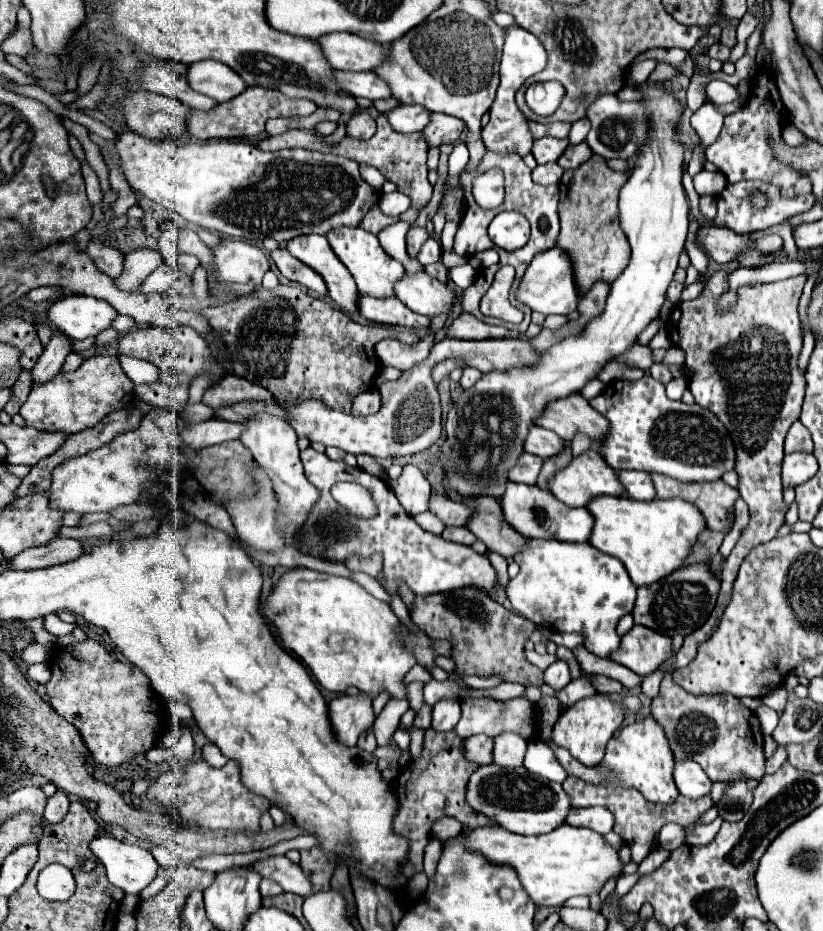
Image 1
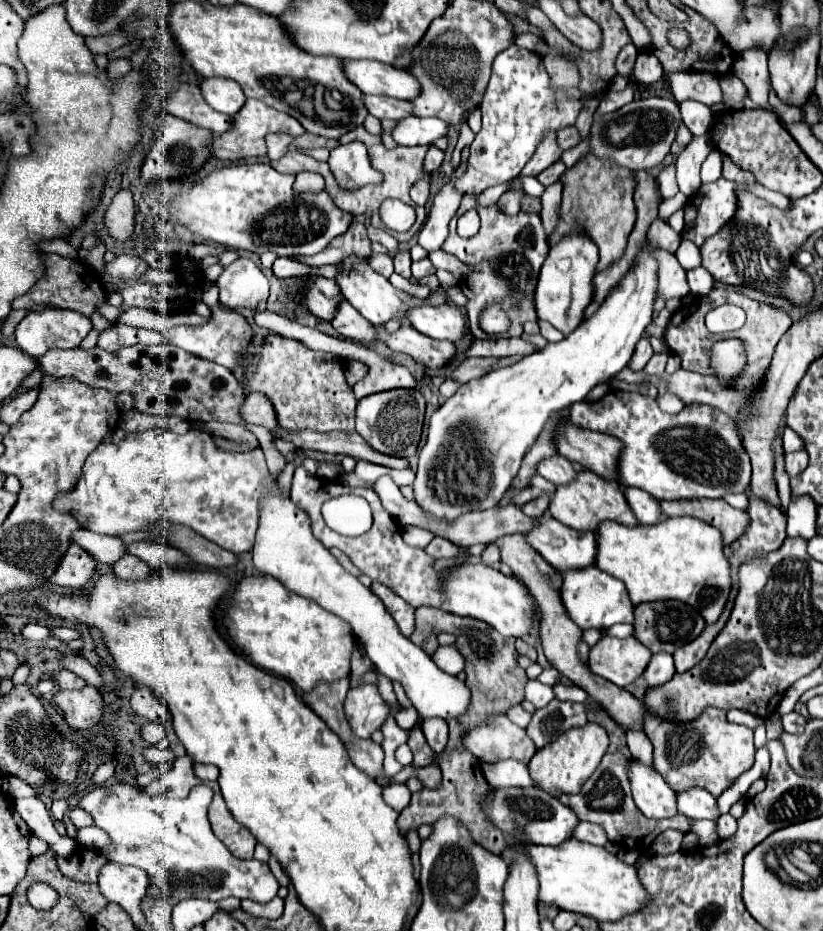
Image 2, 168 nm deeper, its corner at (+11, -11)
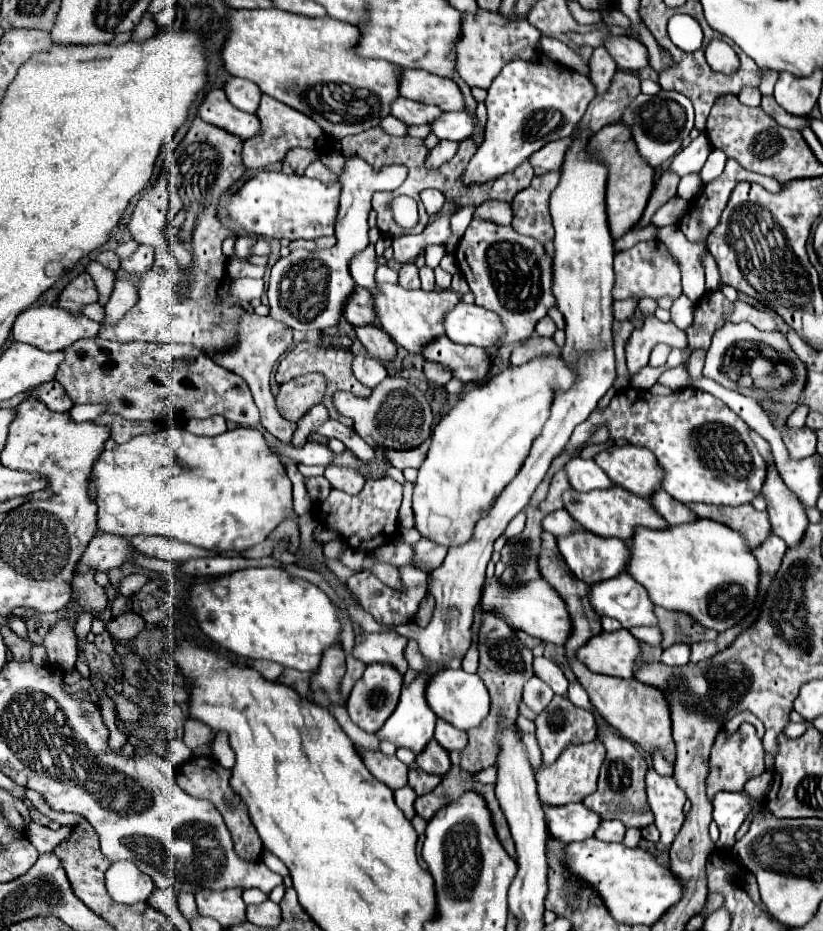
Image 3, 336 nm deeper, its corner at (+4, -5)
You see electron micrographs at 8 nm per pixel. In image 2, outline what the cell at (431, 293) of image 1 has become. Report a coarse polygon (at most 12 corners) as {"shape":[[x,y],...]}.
{"shape":[[418,307],[412,327],[432,339],[456,343],[466,335],[460,307]]}

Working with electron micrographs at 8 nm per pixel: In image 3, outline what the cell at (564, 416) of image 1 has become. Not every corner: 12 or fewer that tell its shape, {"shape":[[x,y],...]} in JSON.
{"shape":[[611,445],[595,463],[619,487],[651,495],[659,467],[649,449]]}

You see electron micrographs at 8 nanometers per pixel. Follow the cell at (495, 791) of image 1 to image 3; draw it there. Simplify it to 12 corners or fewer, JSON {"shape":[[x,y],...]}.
{"shape":[[581,803],[543,805],[549,835],[563,843],[591,837],[601,817]]}

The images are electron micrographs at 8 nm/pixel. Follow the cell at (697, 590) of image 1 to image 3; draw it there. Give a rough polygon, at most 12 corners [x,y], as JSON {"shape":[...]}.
{"shape":[[653,611],[663,633],[663,649],[717,637],[687,613]]}

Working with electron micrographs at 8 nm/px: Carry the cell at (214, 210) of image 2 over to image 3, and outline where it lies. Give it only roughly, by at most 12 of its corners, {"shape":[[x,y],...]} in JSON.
{"shape":[[259,171],[227,201],[267,239],[335,233],[341,185]]}

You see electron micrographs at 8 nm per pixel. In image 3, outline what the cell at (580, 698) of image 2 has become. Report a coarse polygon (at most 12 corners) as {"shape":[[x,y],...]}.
{"shape":[[533,659],[534,675],[557,695],[567,693],[561,669],[545,659]]}

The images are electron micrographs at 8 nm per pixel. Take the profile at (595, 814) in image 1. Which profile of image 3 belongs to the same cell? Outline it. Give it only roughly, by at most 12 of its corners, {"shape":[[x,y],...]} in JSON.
{"shape":[[601,821],[595,837],[621,841],[625,825],[621,821]]}

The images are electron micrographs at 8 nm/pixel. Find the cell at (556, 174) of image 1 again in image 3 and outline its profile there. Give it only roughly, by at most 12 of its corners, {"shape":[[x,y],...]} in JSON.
{"shape":[[485,201],[475,217],[511,225],[513,207],[507,201]]}

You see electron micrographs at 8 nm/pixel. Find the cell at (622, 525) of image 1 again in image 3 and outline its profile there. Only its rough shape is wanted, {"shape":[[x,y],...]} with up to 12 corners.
{"shape":[[711,519],[635,527],[627,571],[655,605],[725,631],[759,565]]}

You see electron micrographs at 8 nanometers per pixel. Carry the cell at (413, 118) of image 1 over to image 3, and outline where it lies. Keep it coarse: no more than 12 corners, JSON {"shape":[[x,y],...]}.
{"shape":[[467,111],[441,113],[431,123],[437,139],[463,141],[473,133]]}

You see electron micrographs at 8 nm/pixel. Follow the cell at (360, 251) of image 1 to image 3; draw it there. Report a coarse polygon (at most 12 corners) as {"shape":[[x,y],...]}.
{"shape":[[371,291],[379,325],[409,353],[443,335],[455,291]]}

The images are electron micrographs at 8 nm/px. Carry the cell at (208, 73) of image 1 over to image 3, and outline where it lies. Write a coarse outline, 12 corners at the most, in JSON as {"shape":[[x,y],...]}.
{"shape":[[231,77],[223,91],[233,107],[255,113],[261,89]]}

